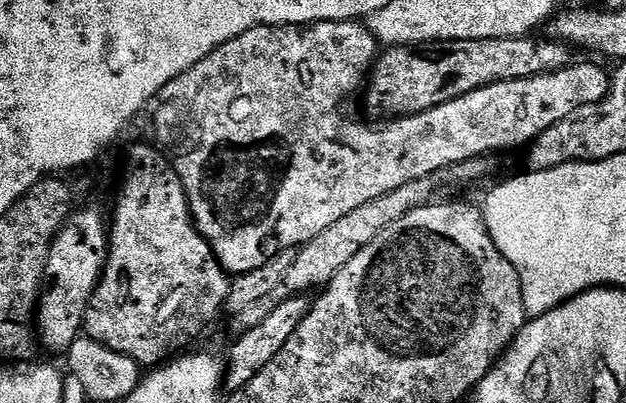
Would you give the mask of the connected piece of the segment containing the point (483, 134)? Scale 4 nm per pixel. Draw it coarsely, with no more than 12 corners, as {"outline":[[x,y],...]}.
{"outline":[[359,21],[259,25],[157,95],[239,275],[362,203],[527,147],[592,61],[368,126]]}

